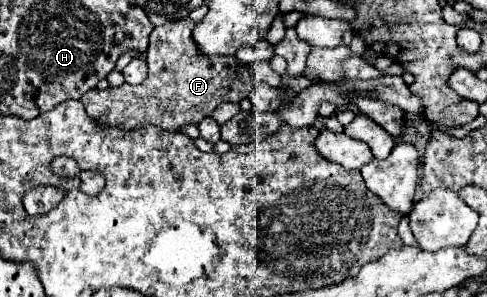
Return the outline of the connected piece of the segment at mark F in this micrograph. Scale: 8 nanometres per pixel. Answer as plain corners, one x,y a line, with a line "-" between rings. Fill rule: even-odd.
190,17
170,21
166,25
154,27
150,33
150,45
148,45
148,79
140,85
120,85
120,87
108,87
108,89
92,89
82,95
82,103
90,117
102,127
118,127
122,131
134,131
144,129
146,125
158,125
166,131
180,131
184,125
198,125
204,117
212,115
218,103
238,103
244,97
252,93
254,87
254,71
248,63
236,59
236,57
214,57
208,59
202,55
194,41
192,41
192,29
194,21

